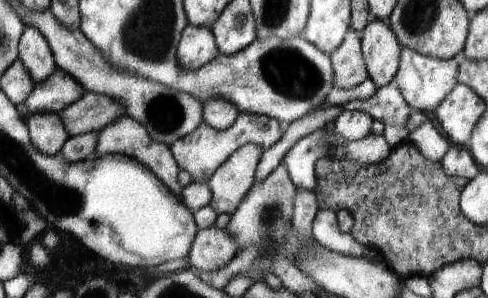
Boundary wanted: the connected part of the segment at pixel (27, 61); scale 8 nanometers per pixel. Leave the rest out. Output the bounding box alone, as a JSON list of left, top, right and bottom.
[19,25,57,85]

